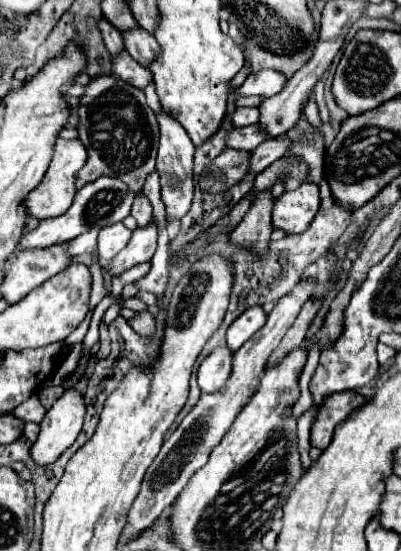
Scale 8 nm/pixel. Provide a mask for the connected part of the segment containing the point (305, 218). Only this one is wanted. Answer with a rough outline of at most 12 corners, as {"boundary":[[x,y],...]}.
{"boundary":[[314,182],[274,202],[272,224],[300,234],[320,210]]}

